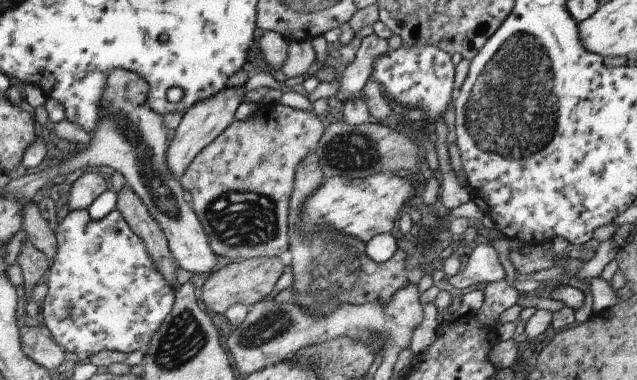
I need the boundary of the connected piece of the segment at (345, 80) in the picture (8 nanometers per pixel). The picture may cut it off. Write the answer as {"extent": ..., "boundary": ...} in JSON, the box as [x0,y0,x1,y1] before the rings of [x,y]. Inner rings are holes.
{"extent":[336,33,389,103],"boundary":[[[374,33],[365,36],[354,61],[347,66],[342,74],[340,94],[336,97],[344,103],[346,100],[350,100],[349,96],[362,90],[368,82],[376,62],[386,56],[389,50],[388,40],[378,37]]]}

